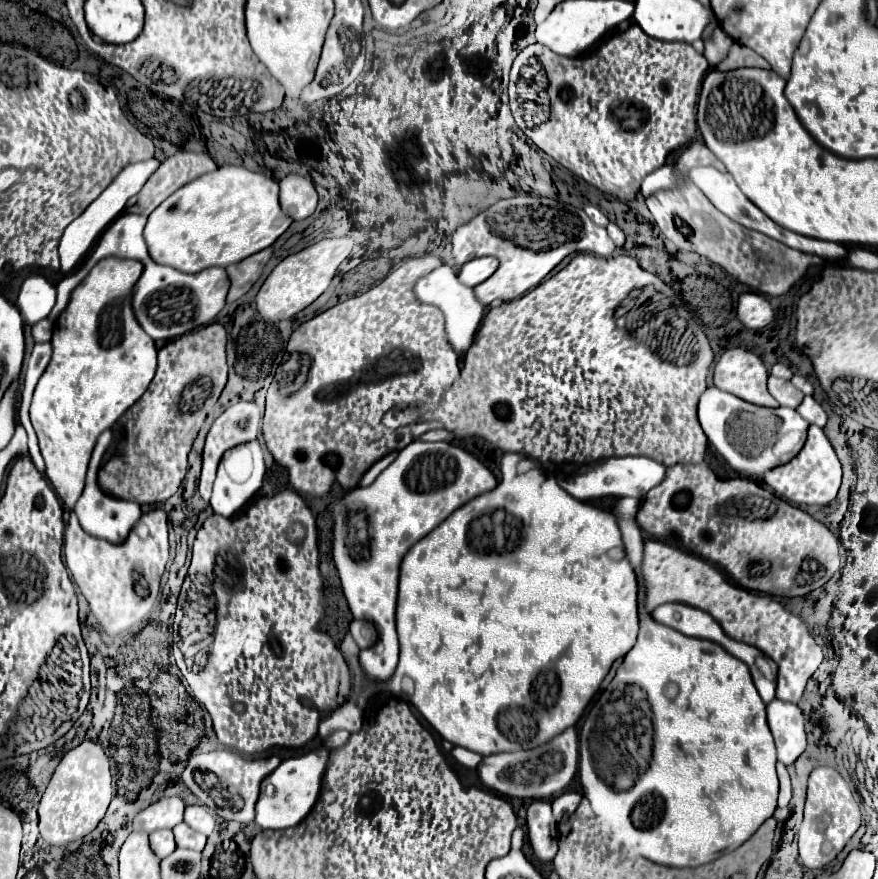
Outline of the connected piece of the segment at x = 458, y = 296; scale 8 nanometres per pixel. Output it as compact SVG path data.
M441 265L439 269L431 271L429 275L421 277L415 285L415 293L419 297L419 301L423 303L431 303L435 307L439 307L447 319L445 323L445 329L447 329L447 337L449 337L449 343L455 347L455 353L461 357L467 353L477 329L479 329L479 323L483 319L483 313L485 313L485 307L475 299L473 295L473 289L471 287L463 287L463 283L459 283L457 275L453 273L453 269L449 265Z

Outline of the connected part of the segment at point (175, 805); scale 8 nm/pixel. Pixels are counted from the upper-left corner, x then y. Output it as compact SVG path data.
M163 797L155 803L151 803L147 809L137 813L133 819L135 831L159 831L159 829L171 829L183 821L183 809L185 803L179 797Z

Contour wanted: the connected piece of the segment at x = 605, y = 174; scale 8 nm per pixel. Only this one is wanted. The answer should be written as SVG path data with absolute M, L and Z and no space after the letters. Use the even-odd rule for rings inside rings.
M635 23L575 59L545 51L539 75L533 75L533 79L527 75L527 81L525 75L513 75L509 85L509 105L515 123L541 151L565 169L583 177L589 185L607 195L631 201L635 199L645 175L665 165L669 153L679 151L693 141L697 131L695 105L709 63L691 45L653 39Z

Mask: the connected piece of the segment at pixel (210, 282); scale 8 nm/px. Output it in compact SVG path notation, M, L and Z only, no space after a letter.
M147 267L133 289L133 311L139 325L151 339L173 339L215 321L215 315L225 307L229 277L221 267L209 267L201 273L187 275L173 267Z

